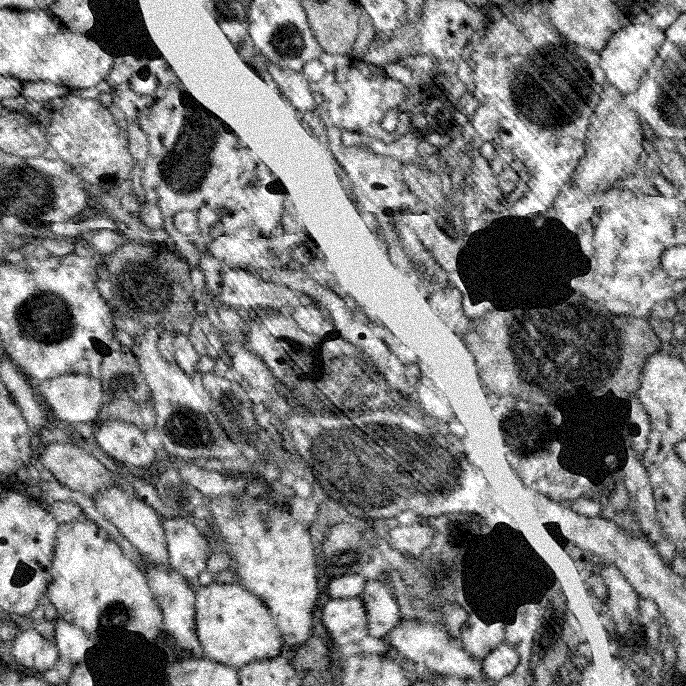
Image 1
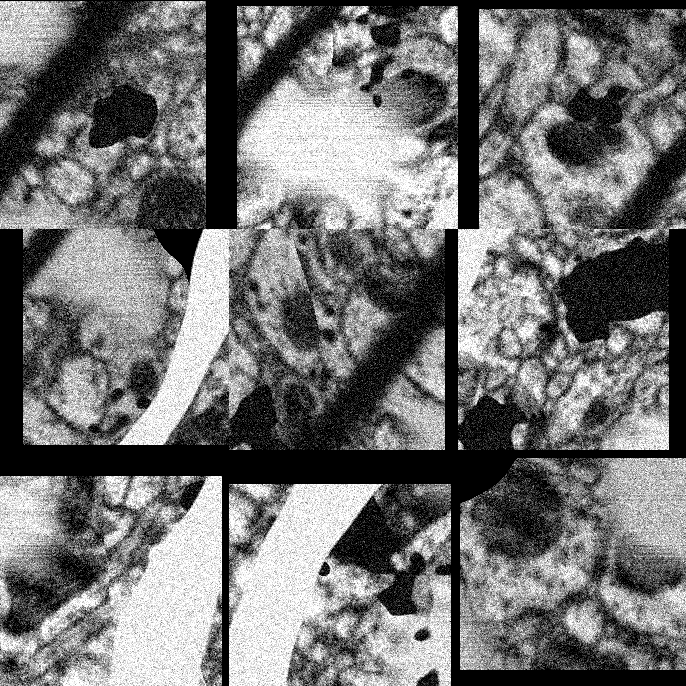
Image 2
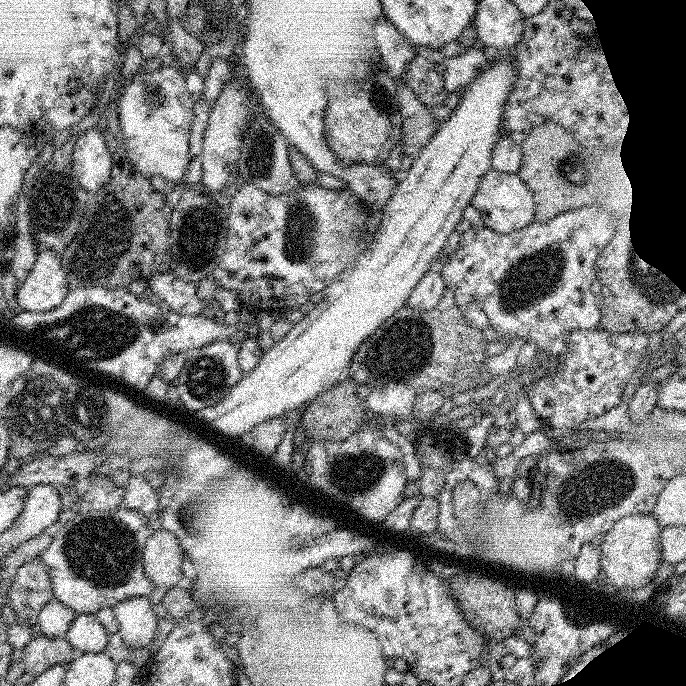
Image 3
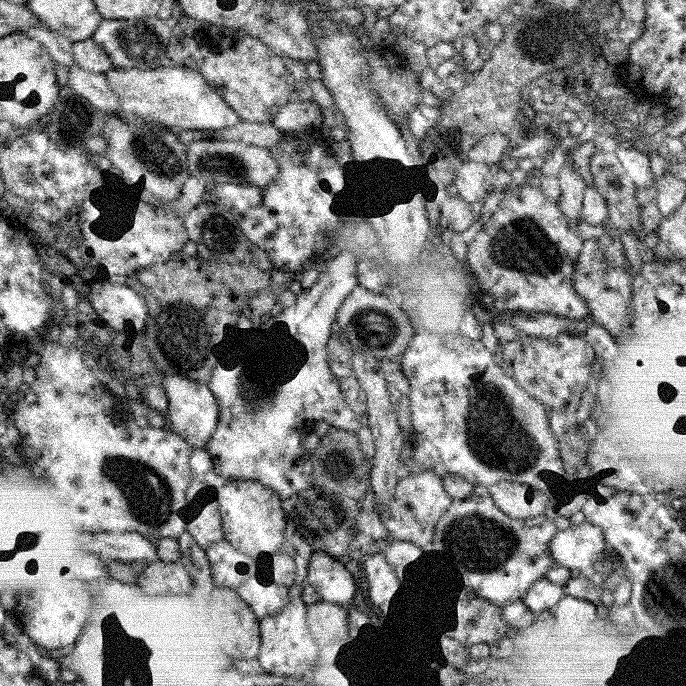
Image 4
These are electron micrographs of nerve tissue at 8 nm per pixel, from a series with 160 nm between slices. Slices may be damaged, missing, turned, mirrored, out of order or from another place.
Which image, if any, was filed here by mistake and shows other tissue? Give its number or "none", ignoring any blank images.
none

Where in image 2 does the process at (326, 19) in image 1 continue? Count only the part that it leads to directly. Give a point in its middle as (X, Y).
(136, 376)

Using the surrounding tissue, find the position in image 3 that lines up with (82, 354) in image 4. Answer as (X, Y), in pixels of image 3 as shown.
(33, 172)

